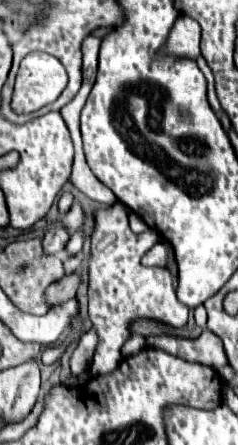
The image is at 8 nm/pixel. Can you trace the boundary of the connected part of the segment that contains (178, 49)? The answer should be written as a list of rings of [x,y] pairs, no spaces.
[[[180,16],[170,32],[170,40],[166,42],[168,52],[174,56],[184,56],[190,60],[196,60],[198,68],[208,80],[208,102],[210,108],[220,114],[220,104],[214,92],[214,76],[206,64],[206,60],[200,56],[200,26],[190,18],[190,16]]]

